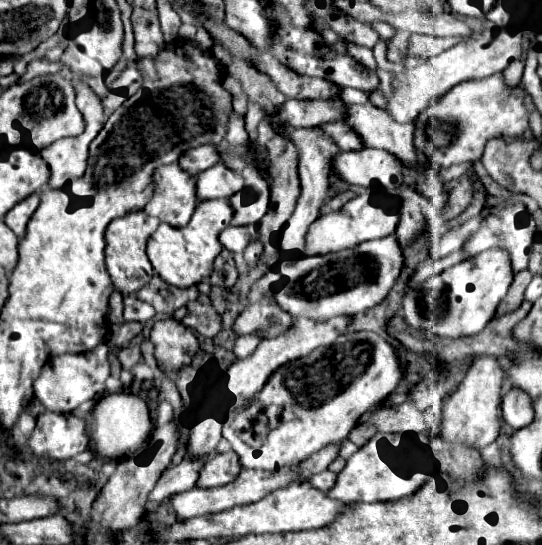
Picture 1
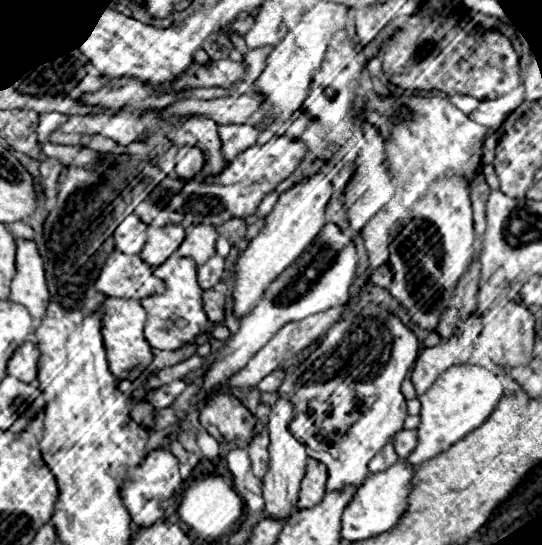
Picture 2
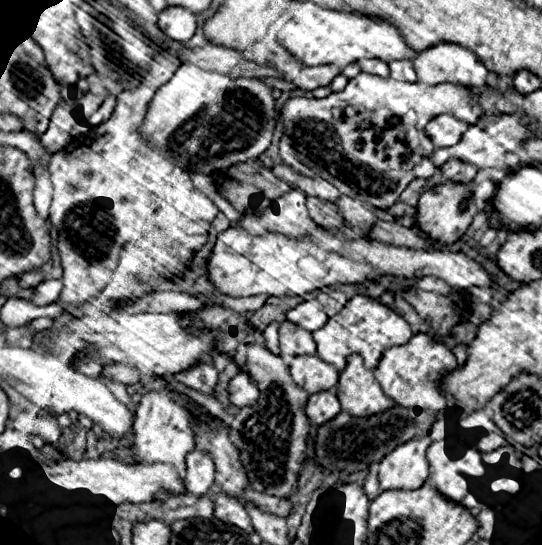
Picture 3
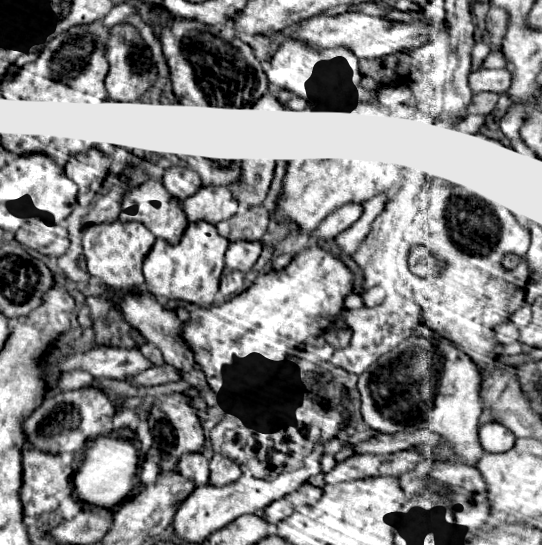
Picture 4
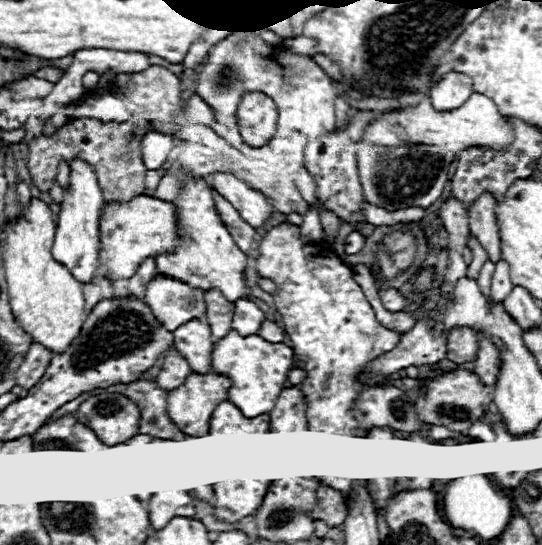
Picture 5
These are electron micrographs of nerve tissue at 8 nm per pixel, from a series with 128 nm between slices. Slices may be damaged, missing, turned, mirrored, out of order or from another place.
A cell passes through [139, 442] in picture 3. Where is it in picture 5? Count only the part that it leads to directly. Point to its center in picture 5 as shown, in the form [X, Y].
[129, 232]

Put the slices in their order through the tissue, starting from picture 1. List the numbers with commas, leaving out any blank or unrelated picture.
1, 2, 3, 4, 5

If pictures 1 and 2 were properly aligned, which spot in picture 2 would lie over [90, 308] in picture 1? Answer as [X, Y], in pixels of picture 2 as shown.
[122, 412]

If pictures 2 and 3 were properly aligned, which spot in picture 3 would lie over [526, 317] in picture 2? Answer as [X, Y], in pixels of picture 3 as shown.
[201, 20]

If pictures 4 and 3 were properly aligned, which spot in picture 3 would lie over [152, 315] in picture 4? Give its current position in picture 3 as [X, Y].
[417, 307]

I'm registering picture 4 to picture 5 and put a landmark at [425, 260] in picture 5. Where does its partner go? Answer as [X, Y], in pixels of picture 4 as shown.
[312, 422]

